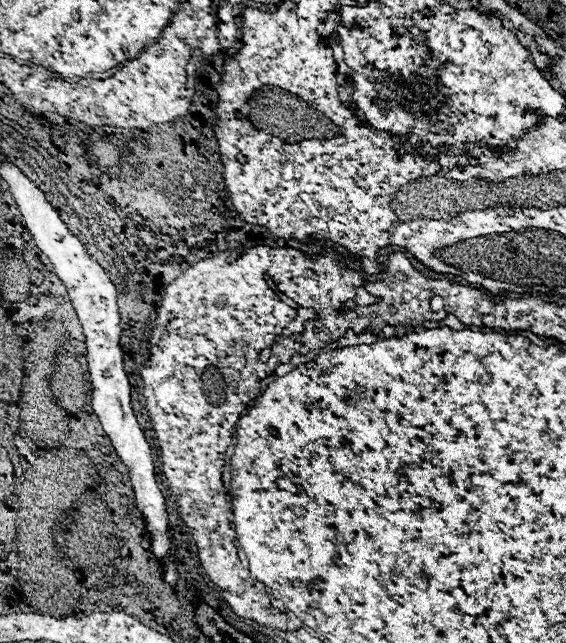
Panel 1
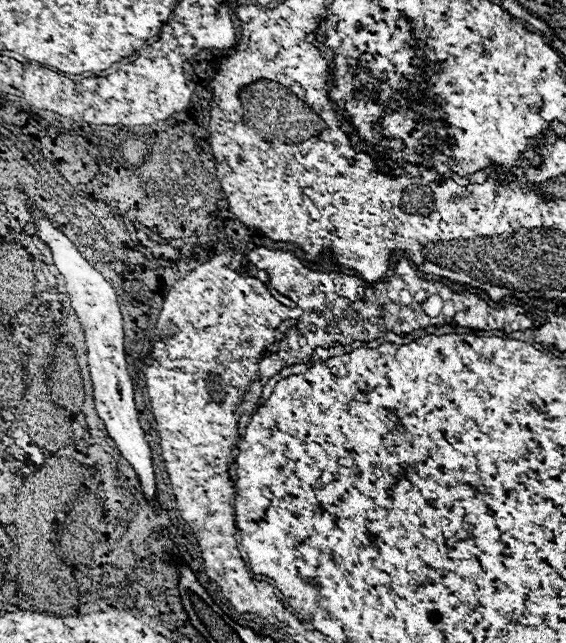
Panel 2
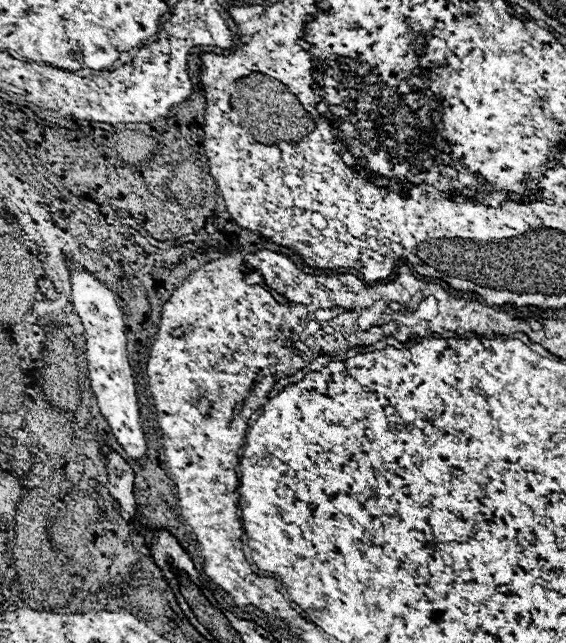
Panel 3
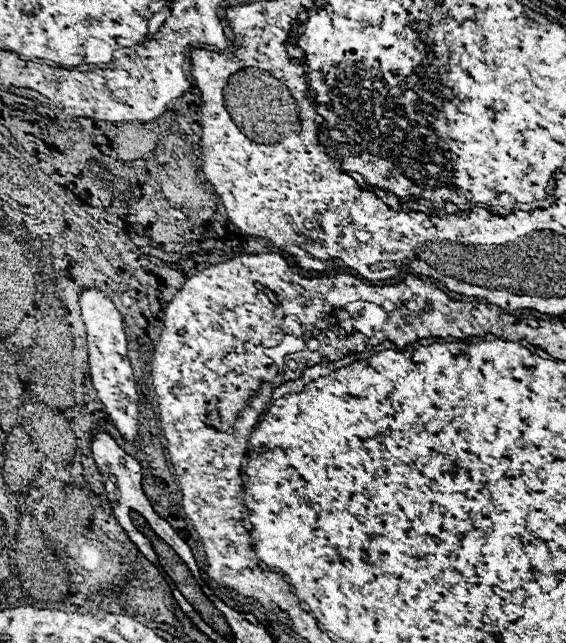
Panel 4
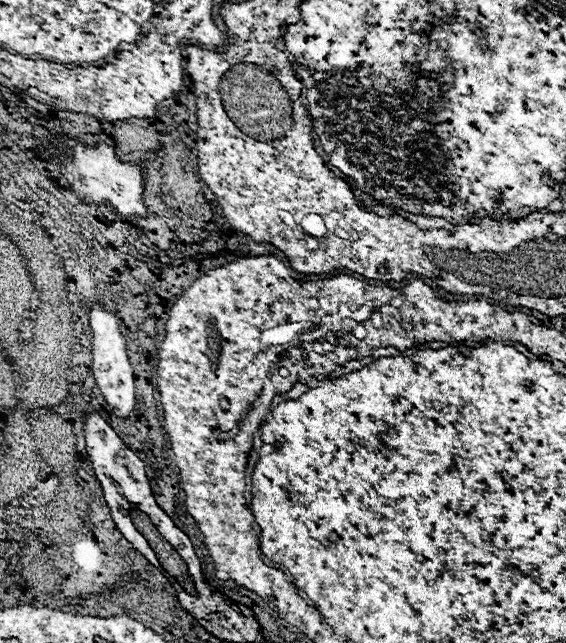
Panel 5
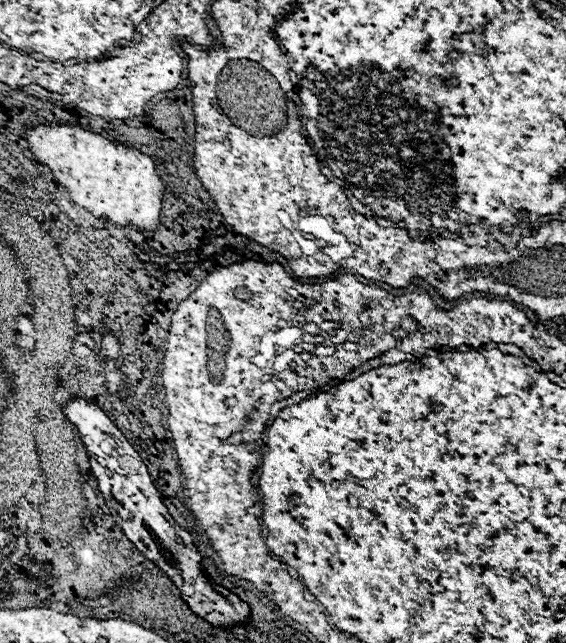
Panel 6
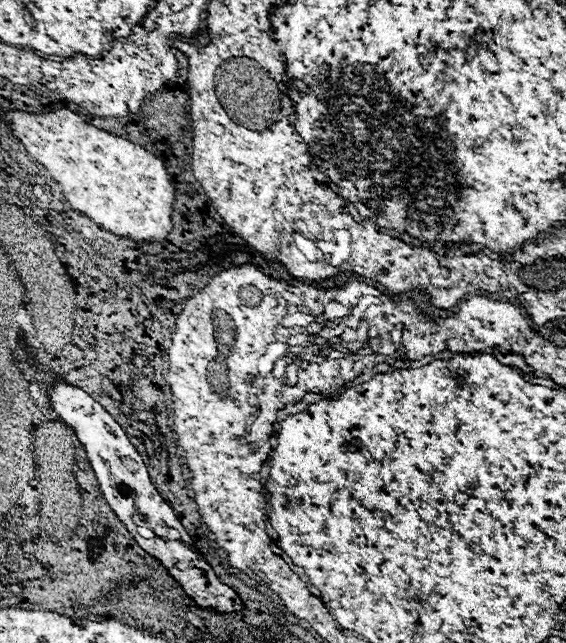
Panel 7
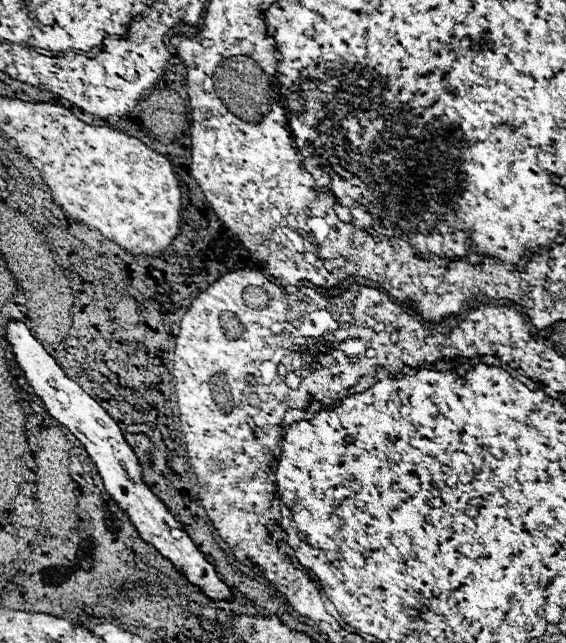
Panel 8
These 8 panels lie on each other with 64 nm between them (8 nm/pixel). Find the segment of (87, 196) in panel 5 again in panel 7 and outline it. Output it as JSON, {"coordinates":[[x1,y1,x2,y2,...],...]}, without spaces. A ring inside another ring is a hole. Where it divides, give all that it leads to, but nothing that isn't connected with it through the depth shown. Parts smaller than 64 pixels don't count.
{"coordinates":[[54,108,50,114,24,114,16,110,6,112,4,120,12,128,14,136,24,144,24,148,50,172,54,182,60,184,64,198,72,204,74,210,90,216,100,228,118,236,128,236,132,240,166,238,172,228,170,210,174,202,174,188,160,158,146,152,138,144,82,122,82,118,68,108]]}

